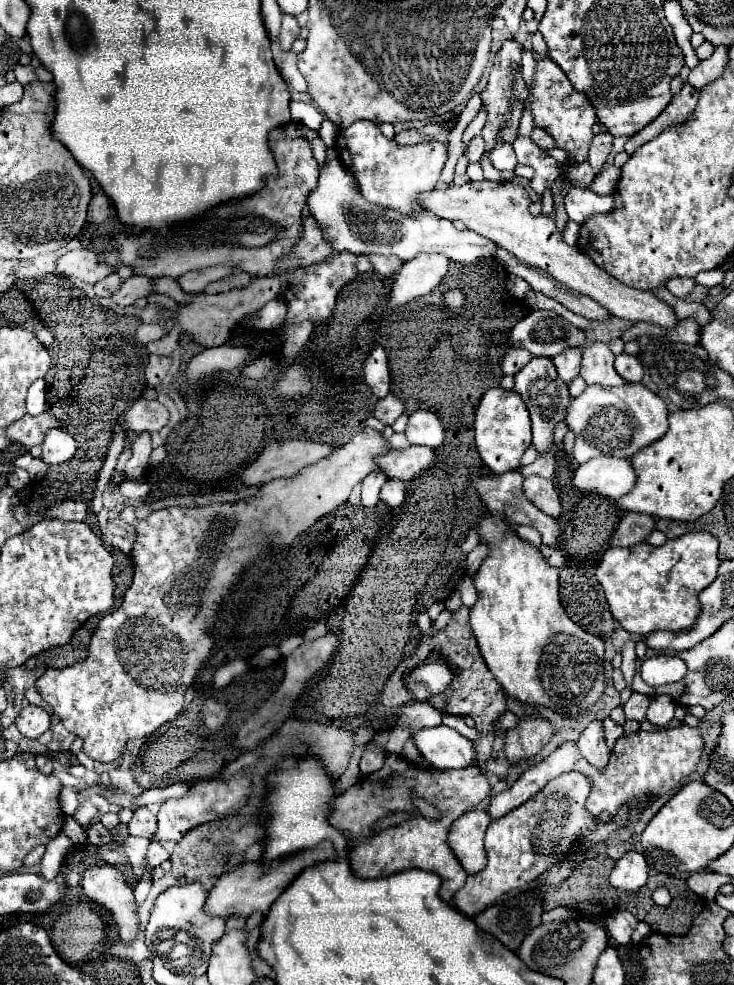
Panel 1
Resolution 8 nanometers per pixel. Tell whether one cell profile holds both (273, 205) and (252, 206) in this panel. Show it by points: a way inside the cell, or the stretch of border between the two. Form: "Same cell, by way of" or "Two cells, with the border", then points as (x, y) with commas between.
Same cell, by way of (261, 203)

